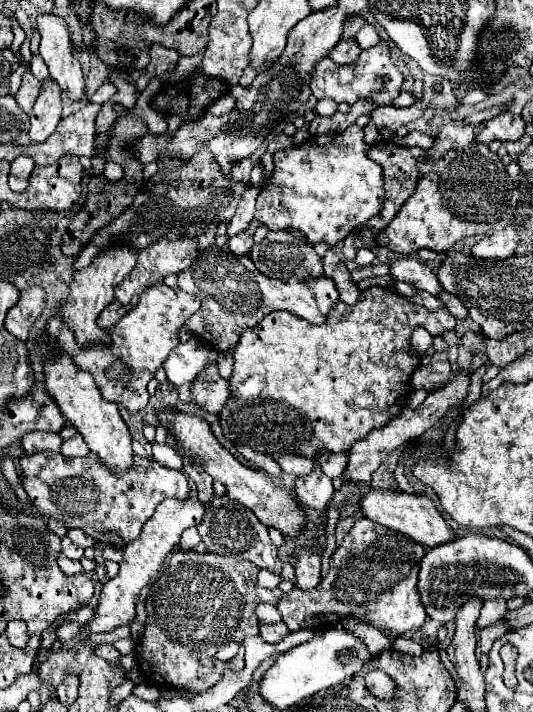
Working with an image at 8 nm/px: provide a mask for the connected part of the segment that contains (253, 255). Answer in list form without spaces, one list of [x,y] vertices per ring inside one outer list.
[[[270,231],[266,239],[254,245],[248,255],[266,277],[306,279],[322,275],[322,259],[314,253],[314,247],[302,243],[286,231]]]

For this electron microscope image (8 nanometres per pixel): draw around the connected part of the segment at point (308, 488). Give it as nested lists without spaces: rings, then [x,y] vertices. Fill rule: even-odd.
[[[316,463],[312,473],[298,477],[296,495],[306,507],[316,509],[316,511],[326,511],[326,505],[328,505],[330,497],[334,495],[332,479],[328,475],[324,475]]]

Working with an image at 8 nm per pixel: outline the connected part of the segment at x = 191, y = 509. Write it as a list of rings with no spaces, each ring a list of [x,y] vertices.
[[[164,499],[156,507],[154,515],[144,523],[140,537],[126,545],[118,575],[104,583],[100,599],[98,599],[98,607],[94,611],[94,617],[80,627],[80,633],[86,633],[90,637],[92,633],[108,633],[120,625],[132,623],[136,619],[136,597],[138,597],[138,593],[142,591],[142,587],[150,585],[156,579],[158,569],[162,567],[166,555],[178,547],[182,531],[198,525],[202,519],[202,513],[204,513],[204,507],[198,499],[196,501],[192,501],[192,499],[186,499],[186,501]]]

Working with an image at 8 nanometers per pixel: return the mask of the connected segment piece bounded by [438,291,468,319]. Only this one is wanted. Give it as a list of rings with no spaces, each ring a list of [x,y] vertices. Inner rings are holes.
[[[442,291],[440,295],[438,295],[442,301],[444,301],[444,305],[446,305],[446,309],[456,317],[456,319],[462,319],[462,317],[468,317],[468,309],[466,309],[466,305],[456,297],[456,295],[452,295],[452,293],[446,293],[446,291]]]

